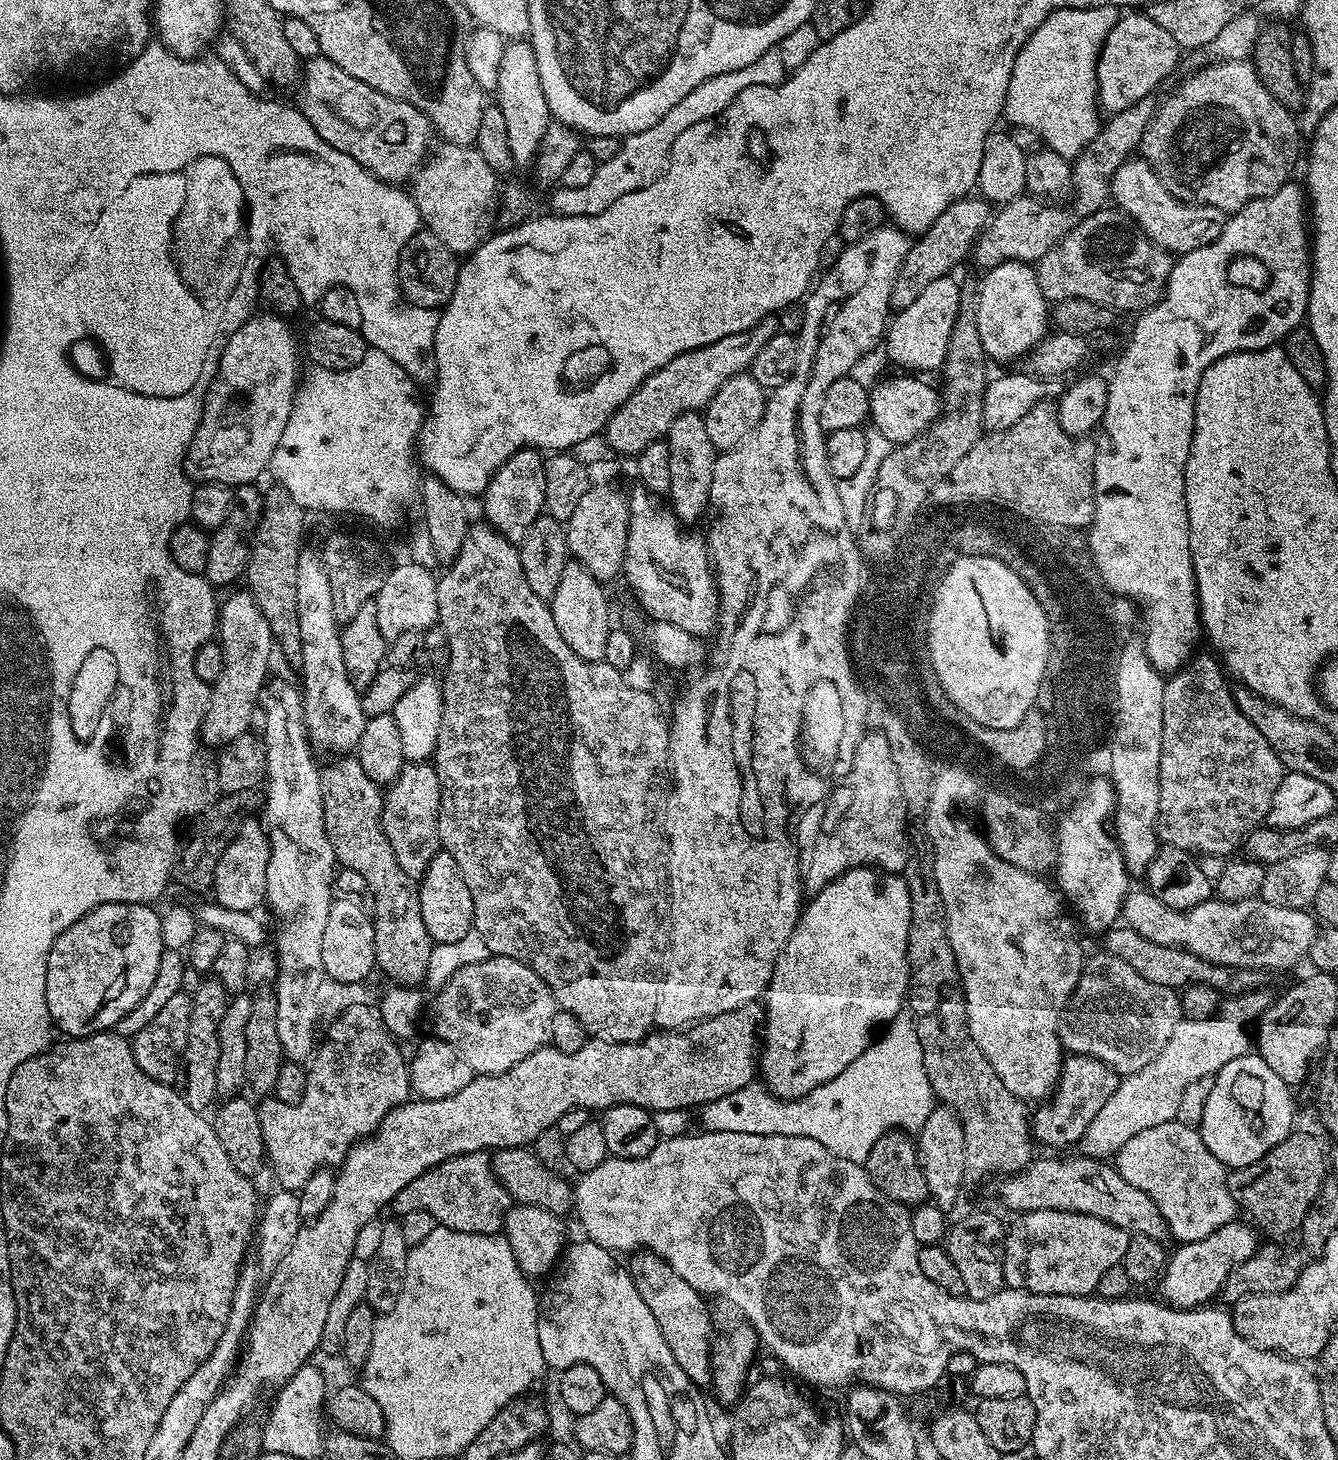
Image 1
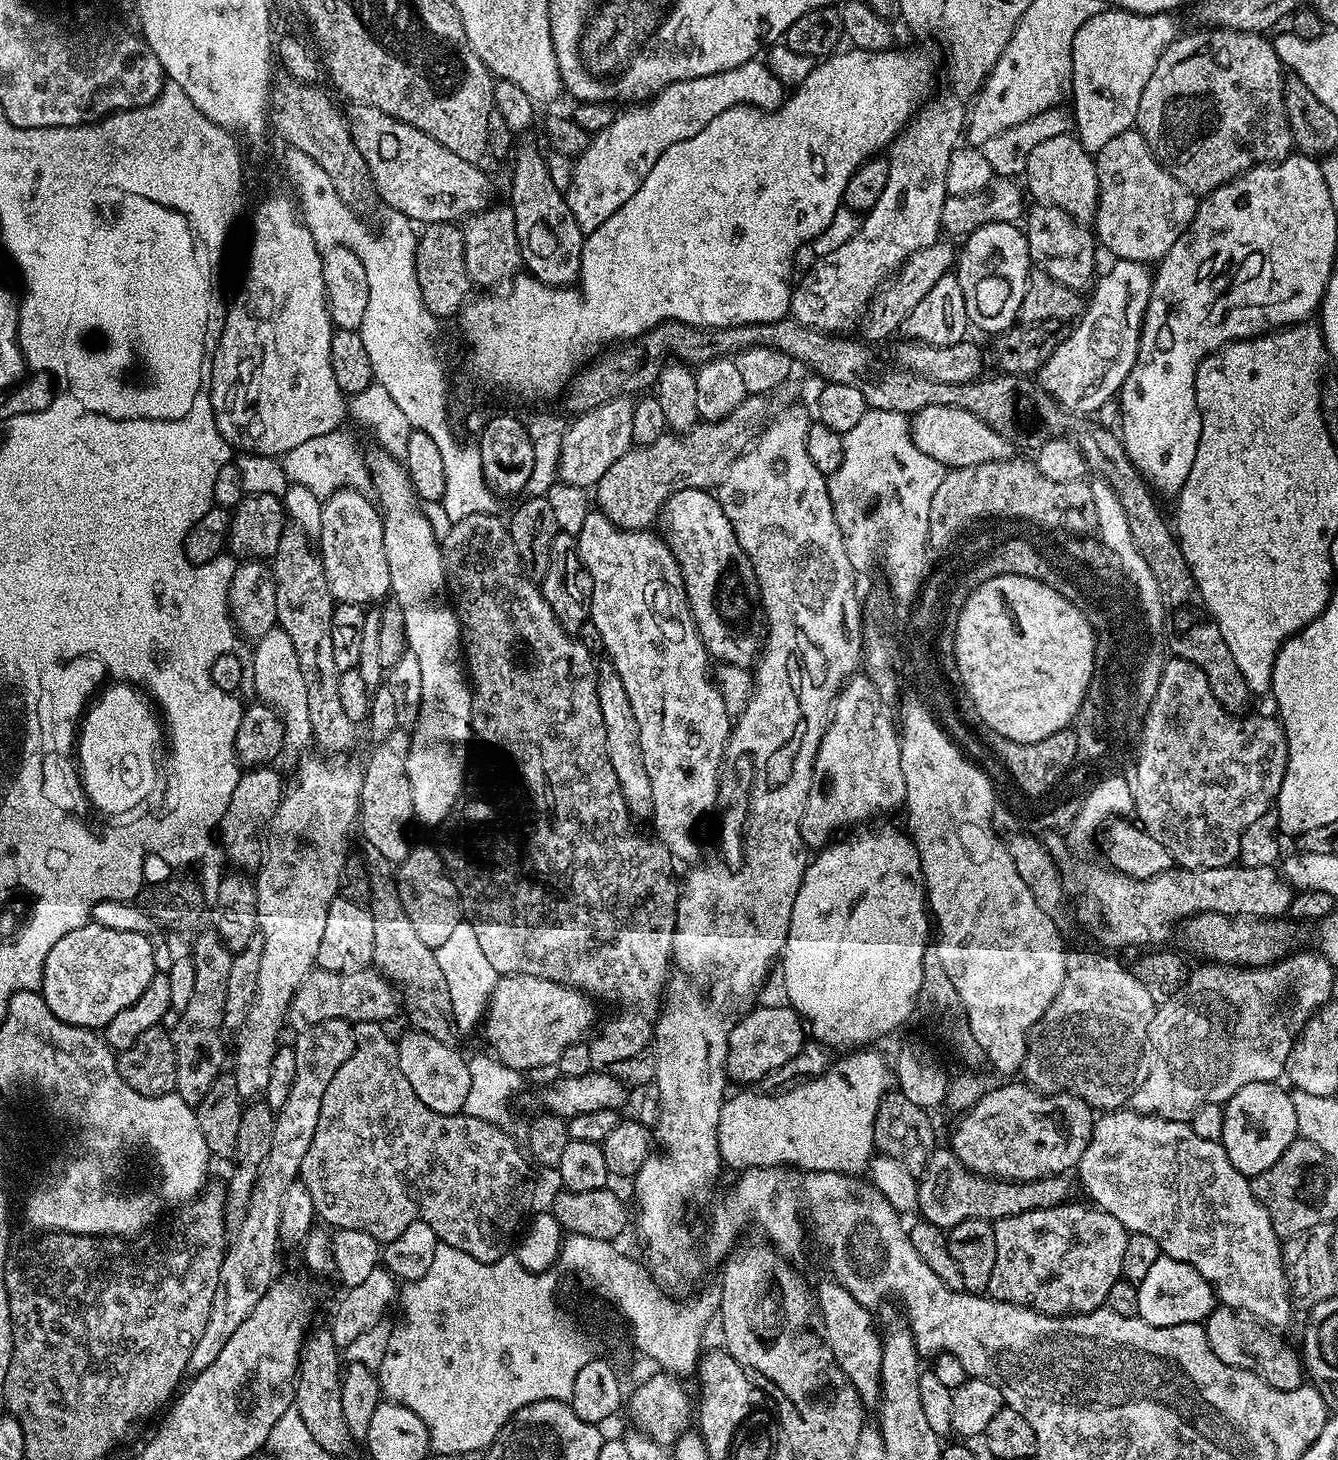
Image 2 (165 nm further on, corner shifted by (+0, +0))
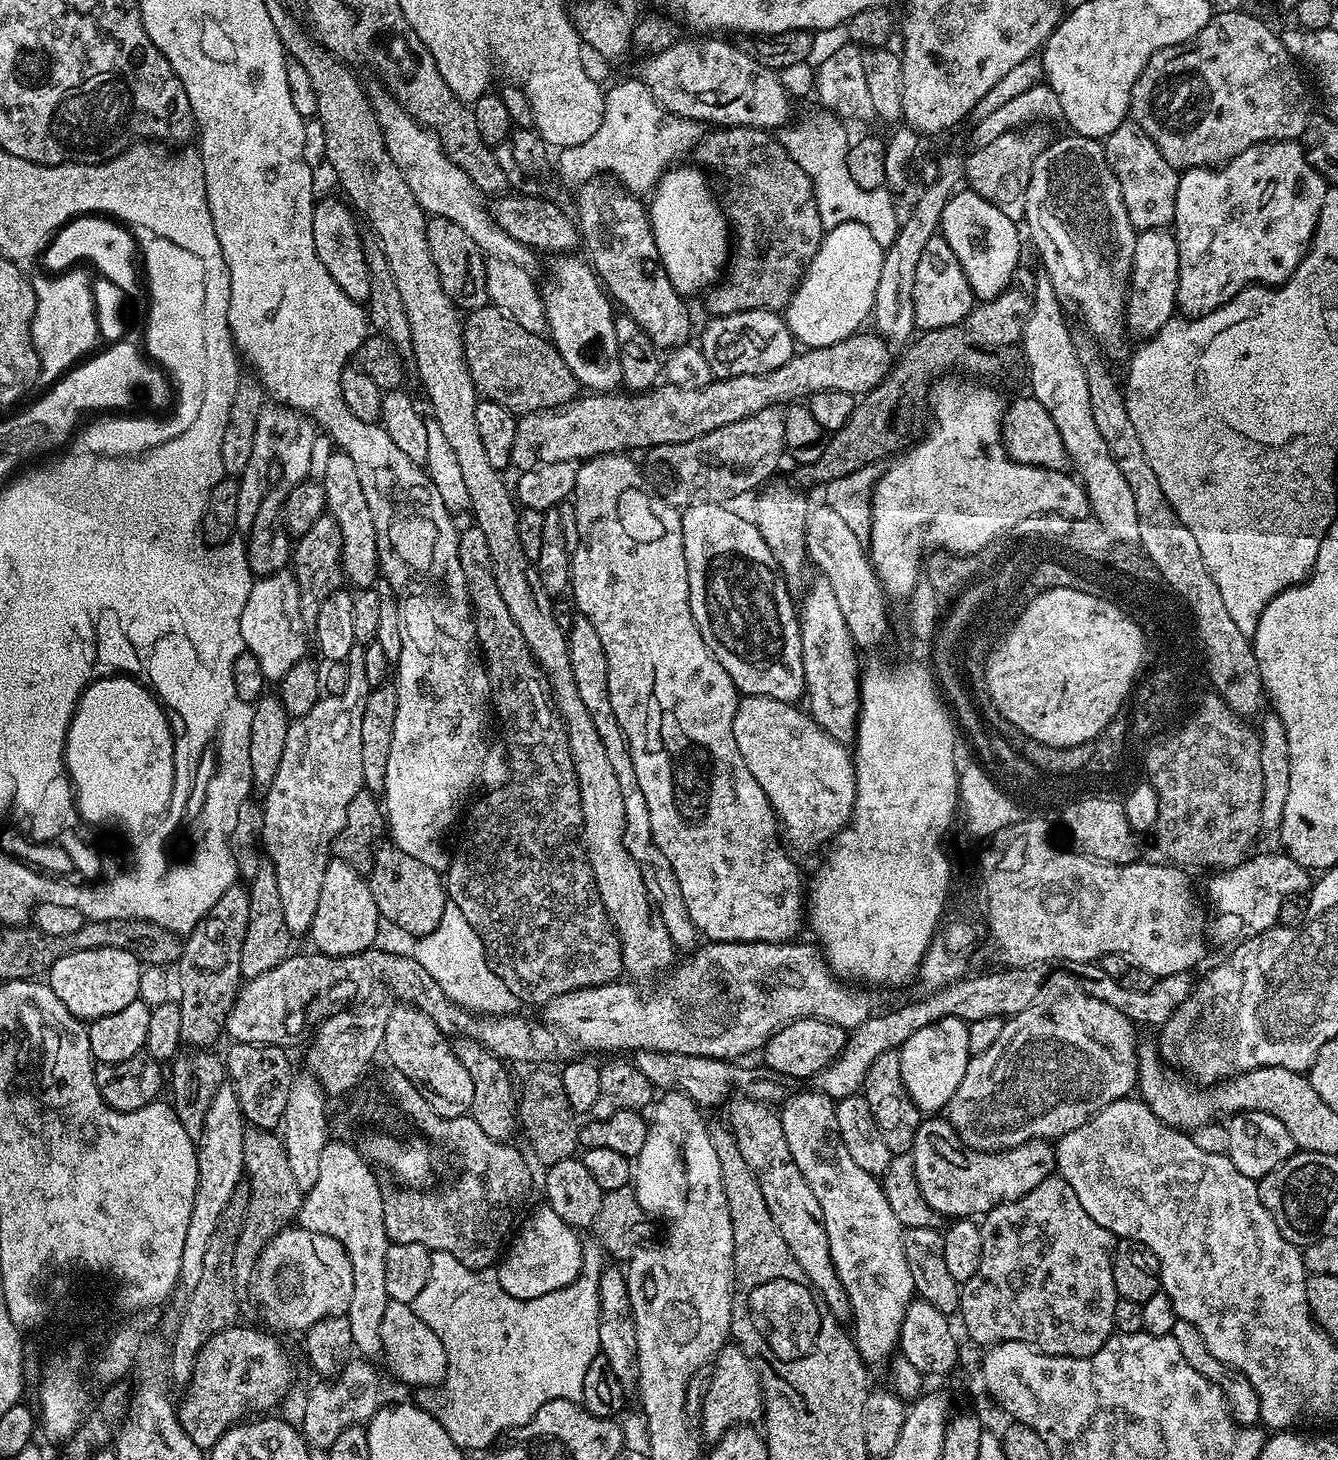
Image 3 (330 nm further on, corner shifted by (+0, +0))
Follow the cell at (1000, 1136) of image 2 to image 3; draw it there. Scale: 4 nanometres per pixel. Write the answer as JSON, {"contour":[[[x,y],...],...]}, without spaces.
{"contour":[[[944,1118],[921,1119],[910,1155],[922,1198],[944,1218],[983,1217],[1006,1202],[1030,1194],[1038,1182],[1056,1172],[1056,1149],[1049,1141],[1032,1140],[1004,1152],[975,1152],[964,1146]]]}

